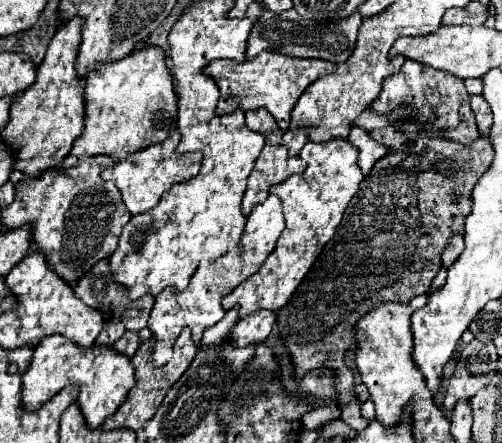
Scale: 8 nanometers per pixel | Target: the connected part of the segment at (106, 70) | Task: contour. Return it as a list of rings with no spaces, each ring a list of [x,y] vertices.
[[[143,42],[133,54],[121,60],[97,64],[85,80],[87,124],[61,162],[61,168],[77,166],[81,160],[95,154],[107,154],[115,162],[121,162],[137,150],[163,142],[177,130],[177,94],[163,48]]]

